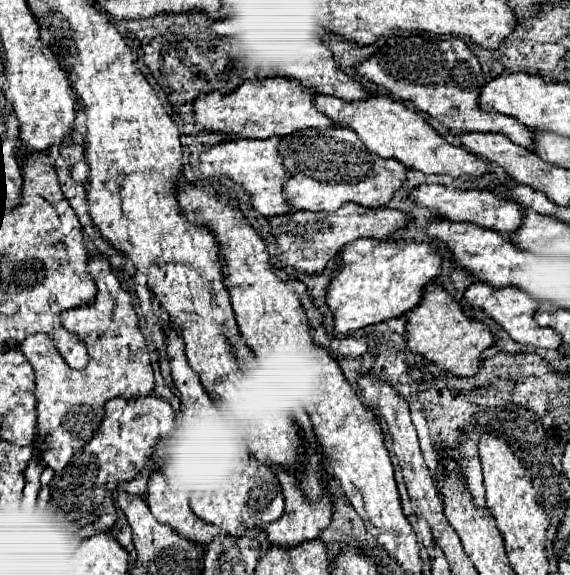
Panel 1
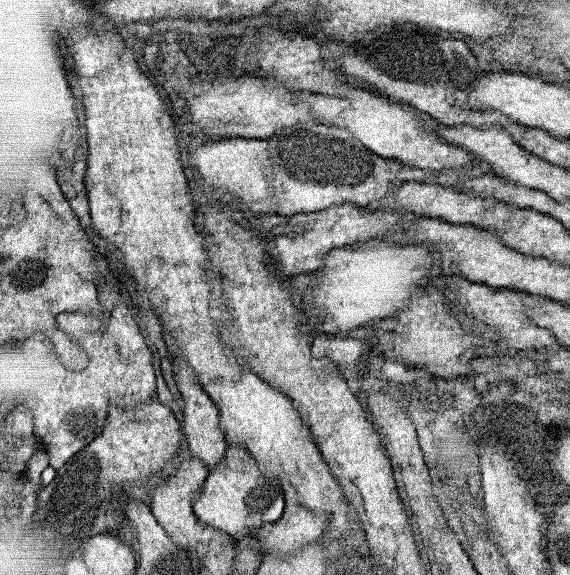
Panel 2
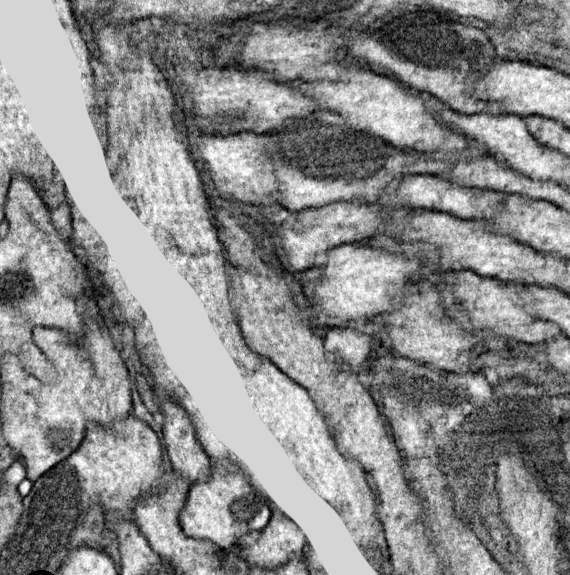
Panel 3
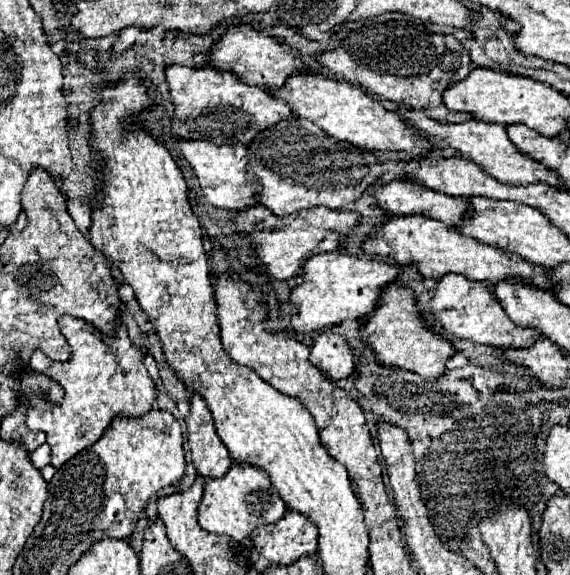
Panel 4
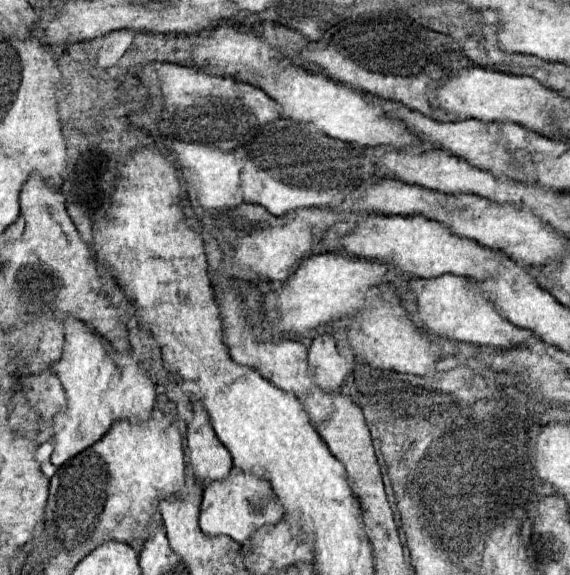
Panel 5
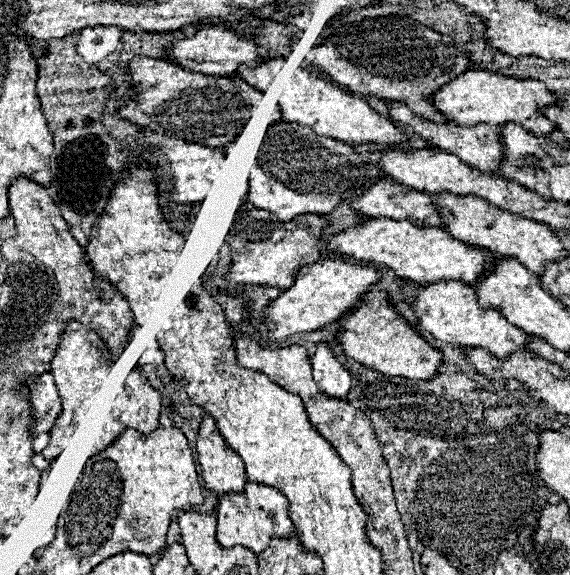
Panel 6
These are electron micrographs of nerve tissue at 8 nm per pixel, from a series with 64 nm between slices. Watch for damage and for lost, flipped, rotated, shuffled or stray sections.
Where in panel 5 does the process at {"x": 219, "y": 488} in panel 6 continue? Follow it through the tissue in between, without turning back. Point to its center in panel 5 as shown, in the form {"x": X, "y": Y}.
{"x": 210, "y": 461}

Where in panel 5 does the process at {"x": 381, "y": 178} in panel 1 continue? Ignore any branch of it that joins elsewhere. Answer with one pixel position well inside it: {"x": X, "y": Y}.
{"x": 287, "y": 165}

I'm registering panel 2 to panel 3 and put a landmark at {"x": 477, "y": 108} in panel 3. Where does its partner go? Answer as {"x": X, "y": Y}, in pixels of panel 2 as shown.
{"x": 459, "y": 118}

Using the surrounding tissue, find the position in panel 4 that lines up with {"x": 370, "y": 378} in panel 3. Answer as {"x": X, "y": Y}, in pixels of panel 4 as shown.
{"x": 358, "y": 384}

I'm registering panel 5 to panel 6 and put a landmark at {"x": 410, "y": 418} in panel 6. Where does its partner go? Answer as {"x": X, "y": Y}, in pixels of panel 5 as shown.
{"x": 401, "y": 413}

